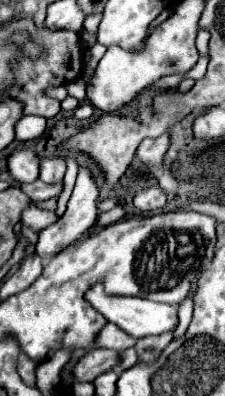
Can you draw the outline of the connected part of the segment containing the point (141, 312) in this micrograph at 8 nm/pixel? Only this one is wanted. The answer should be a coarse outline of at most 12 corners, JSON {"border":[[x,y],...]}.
{"border":[[106,296],[88,302],[134,338],[158,336],[178,324],[178,310],[142,298]]}

